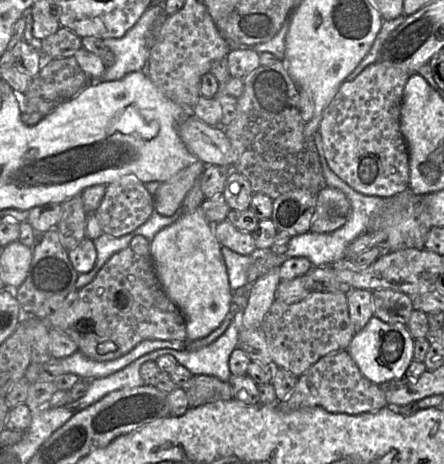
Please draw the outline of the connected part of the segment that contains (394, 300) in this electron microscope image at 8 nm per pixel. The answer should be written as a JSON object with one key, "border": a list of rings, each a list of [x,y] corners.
{"border":[[[391,289],[373,291],[374,316],[388,324],[408,324],[414,310],[412,298]]]}

